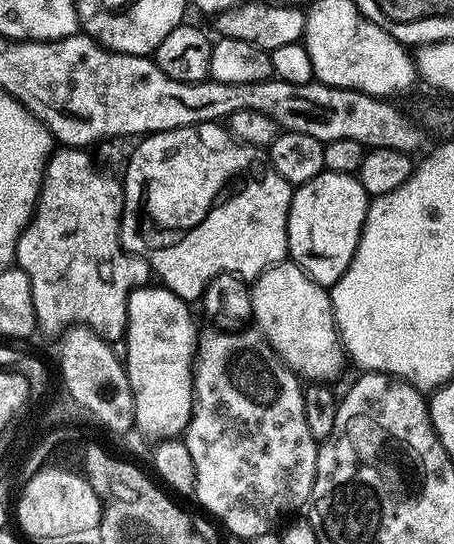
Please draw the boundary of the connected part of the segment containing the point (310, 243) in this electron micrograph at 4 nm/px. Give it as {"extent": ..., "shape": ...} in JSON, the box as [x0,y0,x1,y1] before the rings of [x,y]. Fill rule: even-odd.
{"extent":[287,169,370,287],"shape":[[[326,169],[294,188],[287,225],[288,256],[317,284],[330,287],[348,269],[355,257],[370,200],[356,176]]]}

